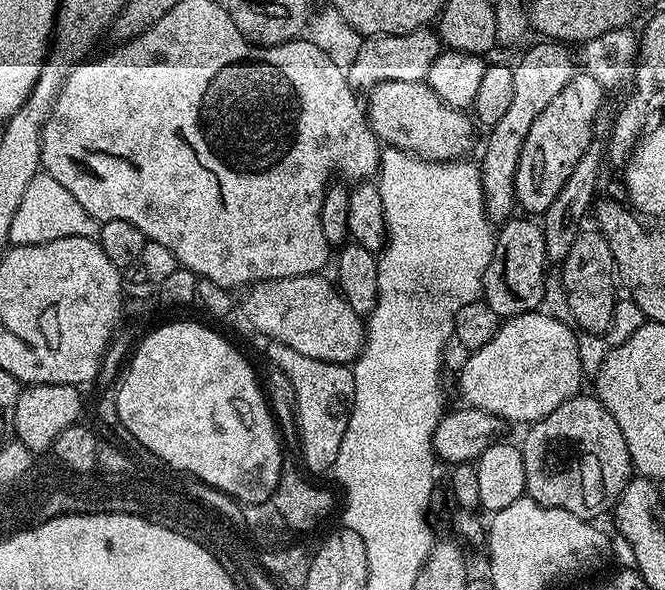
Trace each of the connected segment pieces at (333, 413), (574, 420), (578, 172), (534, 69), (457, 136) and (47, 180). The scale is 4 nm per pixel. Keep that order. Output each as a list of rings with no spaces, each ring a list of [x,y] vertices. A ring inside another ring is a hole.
[[[275,342],[267,345],[268,356],[276,363],[276,368],[288,379],[292,387],[292,396],[296,399],[296,424],[300,427],[300,452],[304,455],[304,464],[312,472],[324,472],[335,469],[338,450],[342,450],[342,438],[346,434],[348,416],[352,413],[352,399],[356,393],[356,383],[351,367],[346,364],[322,362],[318,358],[306,358],[306,354],[298,354],[298,350],[290,350],[290,346]]]
[[[595,395],[571,396],[558,410],[535,421],[522,443],[526,466],[525,493],[554,510],[570,510],[583,520],[595,521],[619,500],[633,475],[632,453],[618,430],[618,422]]]
[[[597,123],[590,146],[587,147],[582,154],[582,158],[578,160],[577,166],[574,166],[573,173],[570,174],[562,190],[558,192],[558,197],[554,198],[554,202],[550,204],[546,212],[543,213],[541,228],[543,236],[546,238],[546,254],[549,263],[561,263],[566,254],[570,252],[573,242],[579,236],[582,225],[581,222],[588,211],[593,207],[598,188],[598,180],[602,170],[602,162],[605,163],[607,155],[607,141],[610,132],[607,125],[604,123]]]
[[[540,42],[536,44],[520,61],[515,61],[514,98],[510,107],[498,123],[491,125],[488,141],[484,144],[484,153],[478,157],[480,177],[482,178],[482,194],[488,218],[493,222],[503,222],[513,215],[512,208],[516,202],[516,167],[522,154],[522,146],[526,142],[526,134],[530,126],[534,126],[534,118],[558,98],[562,86],[577,75],[578,64],[567,47],[559,42]]]
[[[382,82],[367,93],[366,115],[377,140],[389,148],[401,148],[424,160],[458,160],[472,148],[472,124],[467,111],[450,108],[427,82]]]
[[[39,172],[30,180],[25,193],[22,194],[21,205],[15,211],[8,238],[9,243],[14,246],[41,244],[64,237],[95,239],[99,235],[100,225],[60,182],[50,178],[48,173]]]

